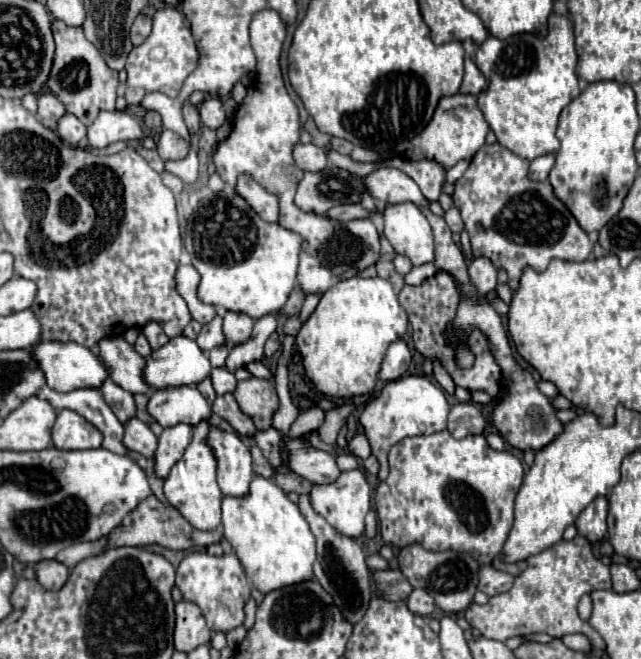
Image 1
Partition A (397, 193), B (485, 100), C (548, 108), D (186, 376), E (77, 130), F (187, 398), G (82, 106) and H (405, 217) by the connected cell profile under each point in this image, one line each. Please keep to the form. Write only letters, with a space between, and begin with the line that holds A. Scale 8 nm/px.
A
B C
D
E
F
G
H

